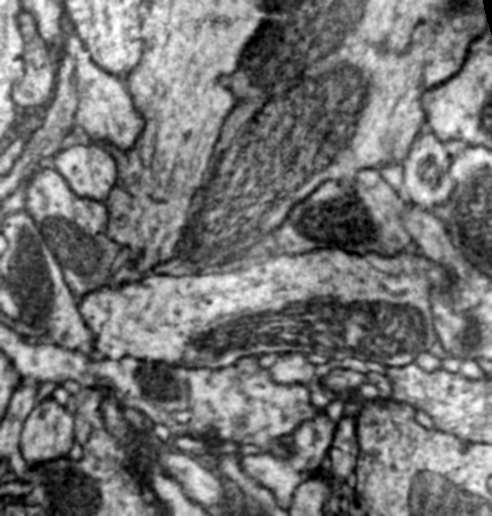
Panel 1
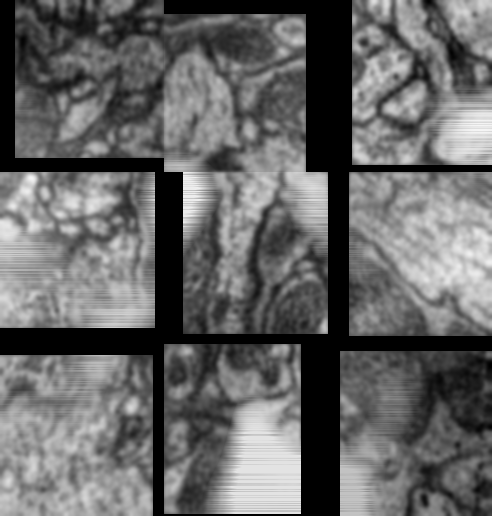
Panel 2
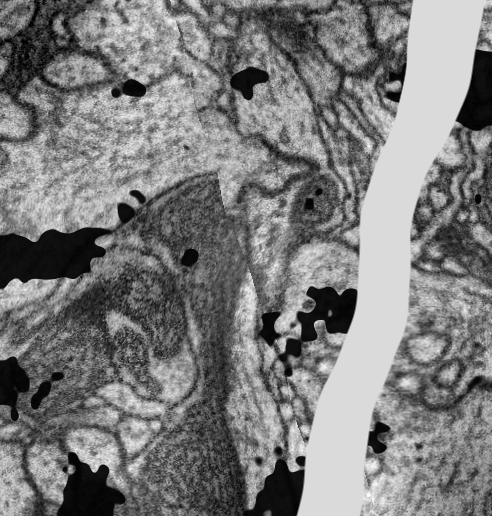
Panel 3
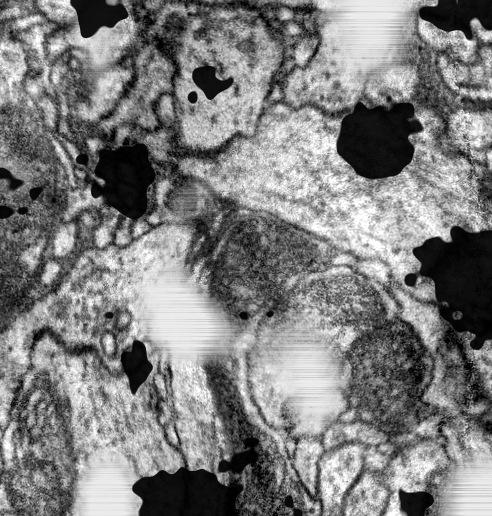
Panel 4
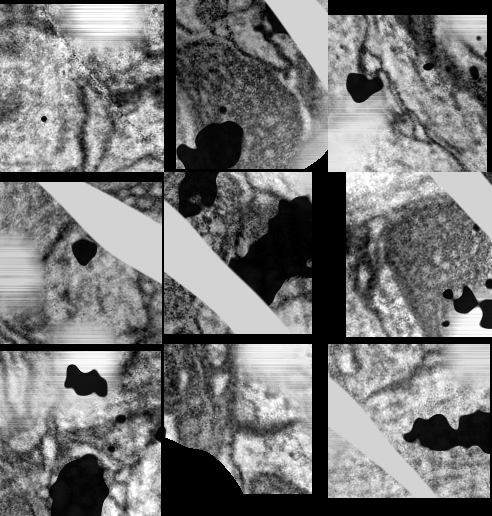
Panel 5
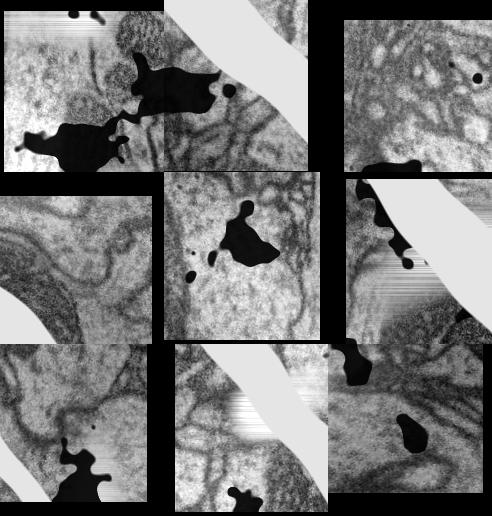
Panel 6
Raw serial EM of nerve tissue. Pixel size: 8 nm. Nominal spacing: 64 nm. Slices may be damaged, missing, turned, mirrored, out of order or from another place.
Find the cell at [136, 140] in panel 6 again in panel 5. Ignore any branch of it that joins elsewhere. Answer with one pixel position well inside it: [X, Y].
[245, 30]

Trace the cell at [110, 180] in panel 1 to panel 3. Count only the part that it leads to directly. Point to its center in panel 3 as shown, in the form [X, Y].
[66, 69]

